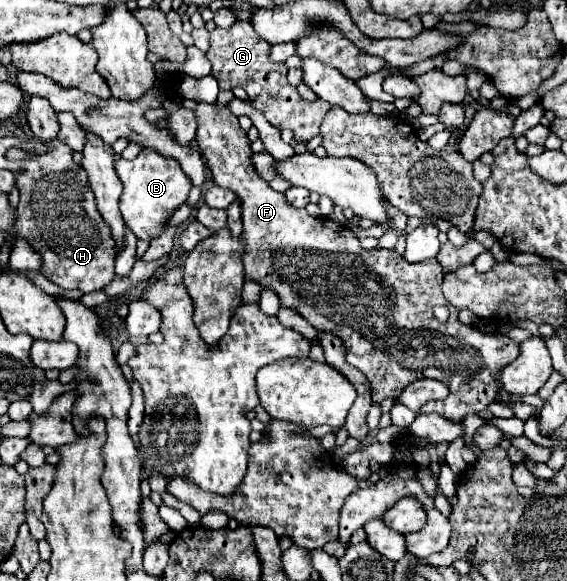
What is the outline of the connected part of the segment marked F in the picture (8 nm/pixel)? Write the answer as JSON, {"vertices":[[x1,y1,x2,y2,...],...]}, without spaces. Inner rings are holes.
{"vertices":[[197,105,195,109,195,115,197,115,197,121,199,121,199,149,201,149,201,155,205,159,205,165,207,169,211,171,213,175,213,181,215,185,219,187,227,187,231,189,239,199,241,199,241,207,243,207,243,233,241,233,241,239,245,243,245,255,243,255,243,267,245,267,245,279,255,279,257,283,261,283,261,287,273,287,277,293,279,293,279,299,281,299,281,307,291,307,295,309,297,313,301,313,317,331,329,331,329,333,335,333,343,339,345,347,347,347,347,361,357,367,359,371,363,371,363,375,371,381,371,387,373,387,373,403,381,403,383,399,397,399,401,395,401,391,407,387,407,383,413,383,417,379,423,379,423,377,433,377,433,379,439,379,443,381,447,387,449,387,449,395,445,400,437,400,427,402,420,409,421,413,429,414,436,412,443,415,447,421,451,423,463,423,463,419,468,414,477,414,485,411,491,403,497,401,499,397,499,391,501,391,501,369,505,365,509,365,511,361,517,359,519,355,519,343,511,341,509,337,497,337,497,335,491,335,491,333,481,333,475,325,463,325,459,321,459,309,455,305,449,305,441,293,441,281,443,281,443,273,441,273,441,263,437,259,429,259,429,261,421,261,421,263,409,263,405,261,403,257,397,255,397,251,389,251,389,249,381,249,381,247,375,247,371,251,365,251,361,245,359,245,359,239,347,231,347,227,337,227,337,225,331,225,325,217,311,217,305,209,297,209,293,205,289,205,289,201,285,199,283,193,277,193,269,187,269,183,265,179,261,179,255,169,253,169,253,163,251,163,251,147,249,147,249,139,247,139,247,133,239,127,239,121,233,113,229,113,227,107,219,109,217,105],[435,305,443,305,449,309,449,321,447,323,441,323,435,319,433,315,433,309]]}

